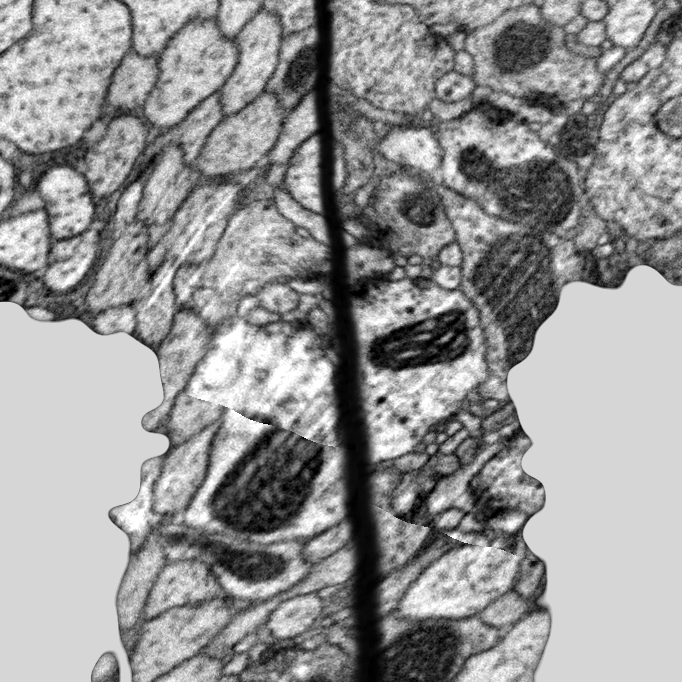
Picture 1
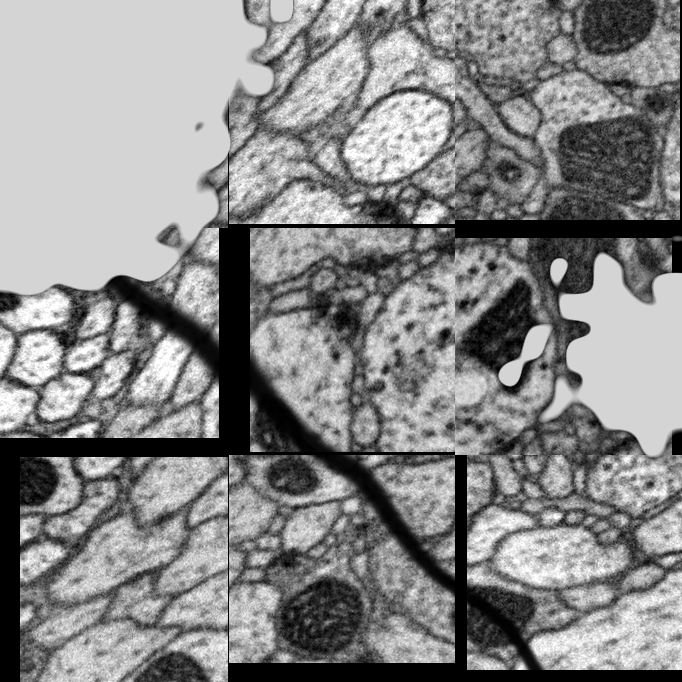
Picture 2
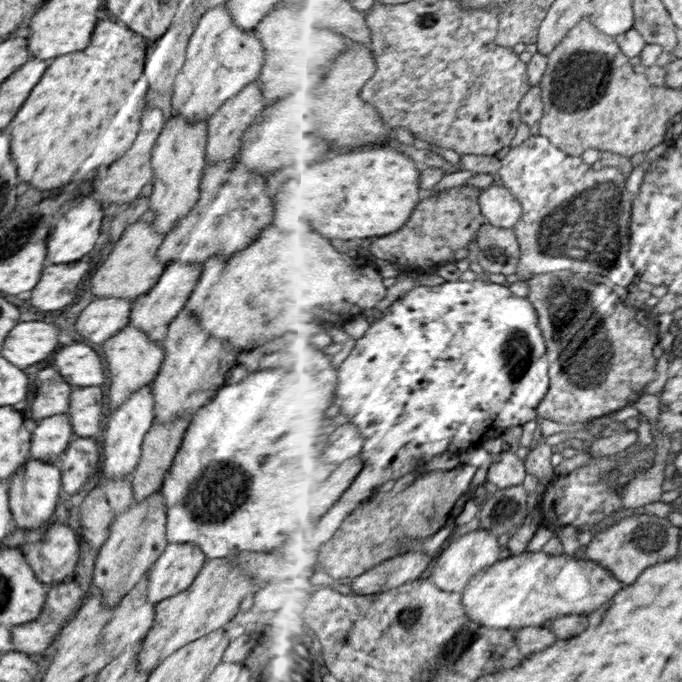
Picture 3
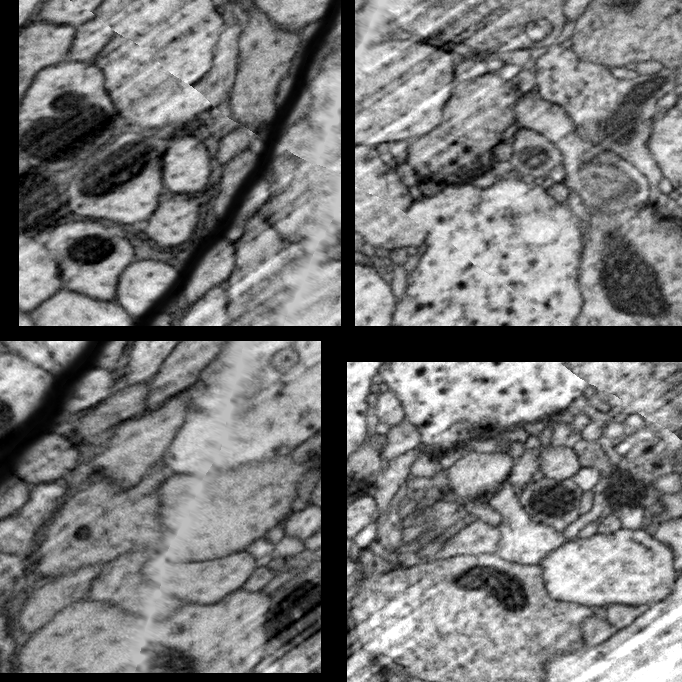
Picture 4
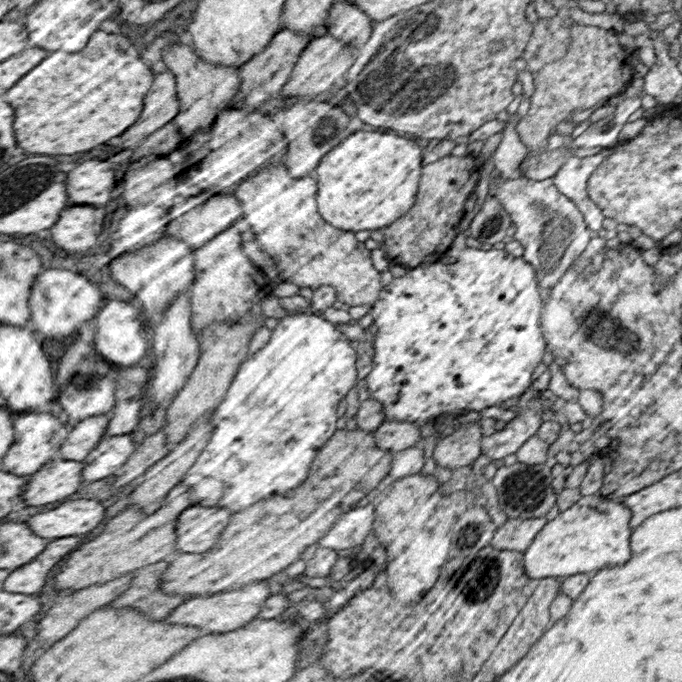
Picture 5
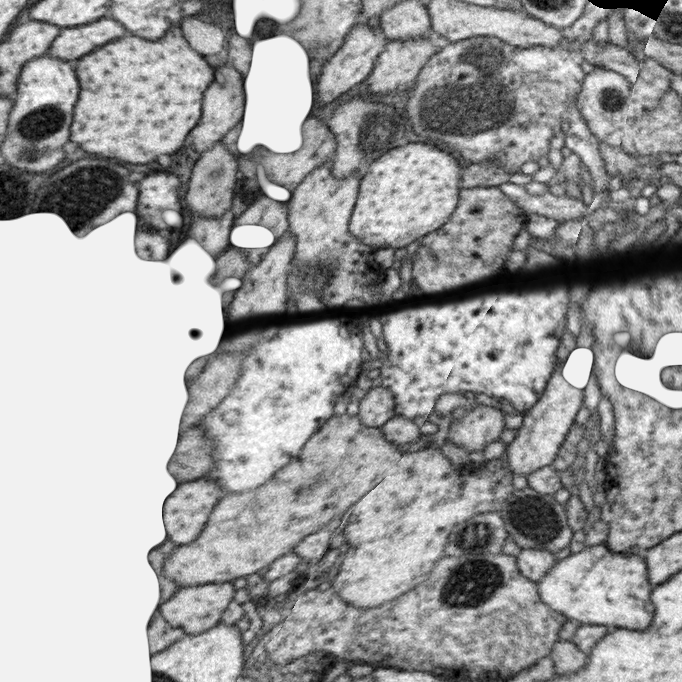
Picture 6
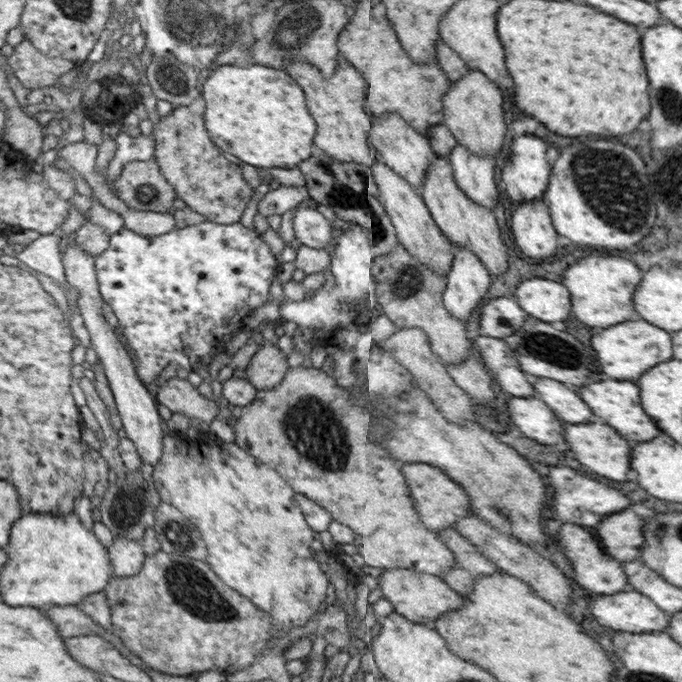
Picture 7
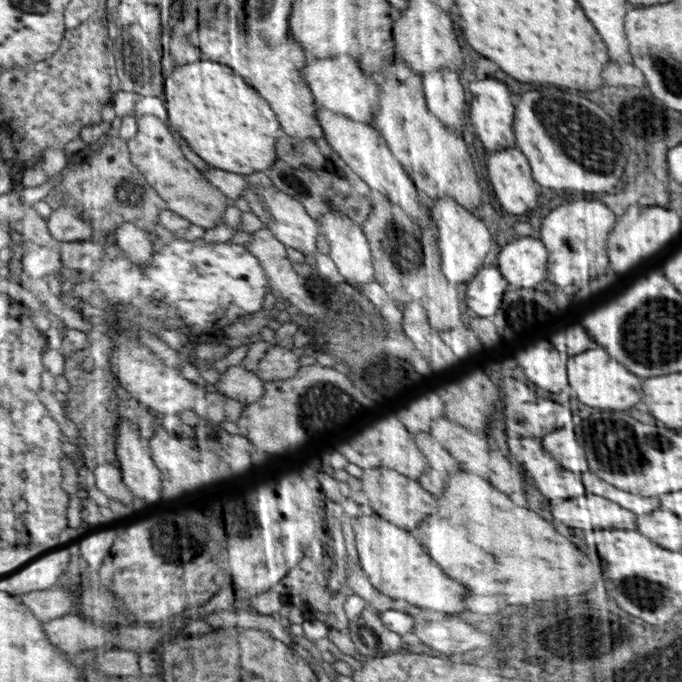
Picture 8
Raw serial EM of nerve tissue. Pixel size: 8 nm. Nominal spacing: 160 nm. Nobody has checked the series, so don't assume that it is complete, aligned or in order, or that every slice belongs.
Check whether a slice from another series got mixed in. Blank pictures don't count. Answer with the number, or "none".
none

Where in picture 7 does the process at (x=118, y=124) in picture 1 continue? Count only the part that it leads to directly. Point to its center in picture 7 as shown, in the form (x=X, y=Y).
(x=465, y=28)

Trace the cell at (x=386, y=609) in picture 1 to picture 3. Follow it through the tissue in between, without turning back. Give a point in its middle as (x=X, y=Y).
(x=459, y=564)

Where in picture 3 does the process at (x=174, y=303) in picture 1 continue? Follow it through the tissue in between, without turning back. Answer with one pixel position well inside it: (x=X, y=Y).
(x=153, y=312)

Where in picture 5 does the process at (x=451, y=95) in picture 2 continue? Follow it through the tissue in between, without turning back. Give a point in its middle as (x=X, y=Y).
(x=347, y=21)

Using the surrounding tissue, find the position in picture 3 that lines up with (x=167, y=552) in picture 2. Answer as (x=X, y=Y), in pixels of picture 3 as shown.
(x=121, y=648)

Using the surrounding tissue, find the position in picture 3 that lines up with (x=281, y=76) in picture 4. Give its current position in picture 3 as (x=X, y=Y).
(x=203, y=144)

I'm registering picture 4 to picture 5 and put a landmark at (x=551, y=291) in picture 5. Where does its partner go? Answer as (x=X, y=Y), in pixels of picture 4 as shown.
(x=594, y=252)

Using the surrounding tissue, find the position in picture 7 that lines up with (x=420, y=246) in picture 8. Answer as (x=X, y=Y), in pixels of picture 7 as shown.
(x=424, y=265)

